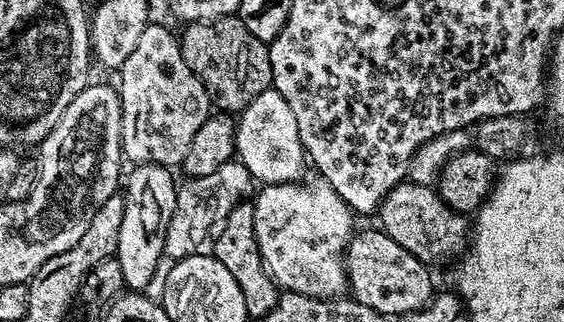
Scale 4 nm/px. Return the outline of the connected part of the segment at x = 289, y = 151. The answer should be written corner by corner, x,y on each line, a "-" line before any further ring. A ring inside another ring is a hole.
274,87
265,90
253,103
240,112
236,122
235,149
238,160
250,171
256,182
262,184
283,184
300,182
307,156
300,139
297,119
285,102
284,96

